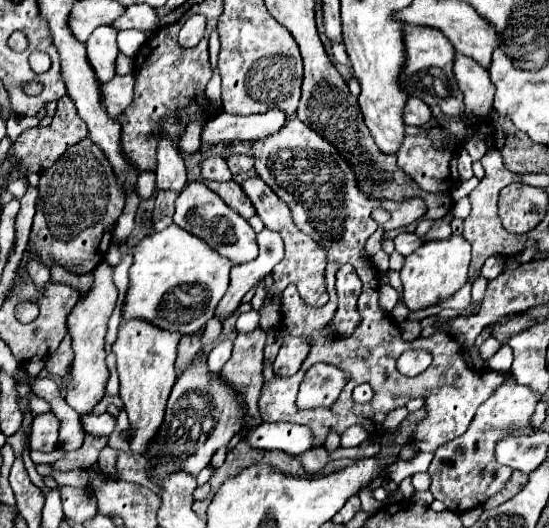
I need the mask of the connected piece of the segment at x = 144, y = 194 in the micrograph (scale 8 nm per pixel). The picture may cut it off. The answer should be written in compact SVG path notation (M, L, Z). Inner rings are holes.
M153 171L139 173L139 177L135 181L135 189L137 189L139 199L143 199L143 201L151 199L153 193L155 193L155 173Z

